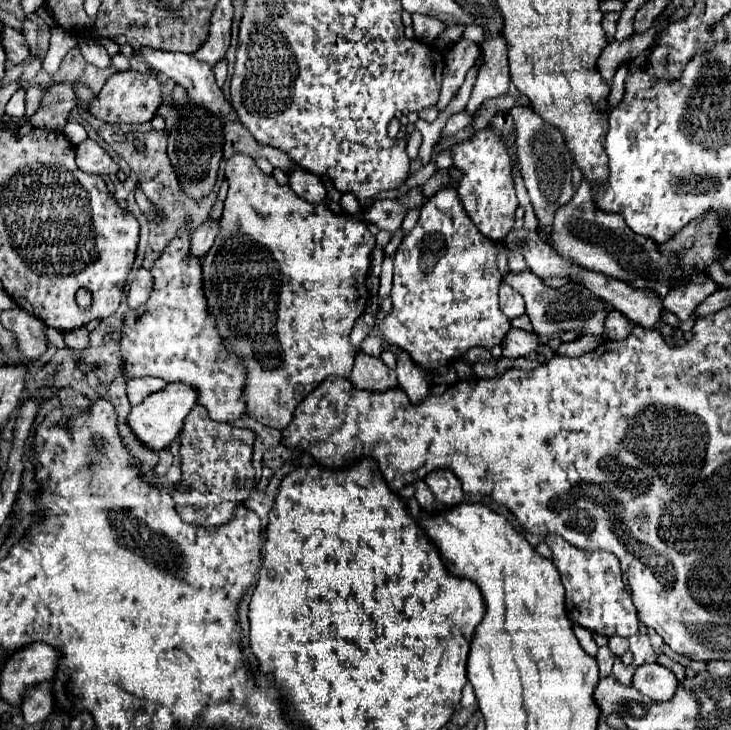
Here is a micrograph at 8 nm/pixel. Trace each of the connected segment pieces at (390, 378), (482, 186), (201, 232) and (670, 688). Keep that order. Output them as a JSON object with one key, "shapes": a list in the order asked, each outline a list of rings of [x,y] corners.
{"shapes":[[[[357,351],[349,379],[355,383],[355,387],[367,391],[387,391],[391,385],[397,385],[395,371],[385,367],[379,357],[367,355],[363,351]]],[[[487,127],[473,139],[461,141],[449,149],[453,151],[453,165],[463,171],[463,179],[457,185],[457,191],[467,215],[483,235],[491,239],[503,239],[503,235],[507,235],[513,228],[515,209],[519,202],[511,173],[511,160],[507,149],[503,147],[503,139],[499,139],[499,131]]],[[[203,223],[203,225],[191,235],[189,255],[195,257],[195,259],[201,259],[201,257],[211,249],[217,231],[219,231],[219,225],[217,225],[217,223]]],[[[643,663],[635,669],[631,687],[655,701],[667,701],[675,693],[677,677],[659,663]]]]}

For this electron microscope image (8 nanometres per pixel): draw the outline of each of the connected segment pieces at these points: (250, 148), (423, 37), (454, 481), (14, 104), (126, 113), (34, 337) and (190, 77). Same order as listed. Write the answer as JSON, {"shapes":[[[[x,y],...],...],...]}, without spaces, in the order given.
{"shapes":[[[[233,123],[233,125],[225,125],[225,149],[223,149],[223,157],[229,159],[237,153],[245,153],[251,157],[259,157],[261,155],[261,145],[253,139],[253,135],[241,127],[241,123]]],[[[415,13],[413,15],[413,29],[415,29],[415,37],[423,43],[433,43],[433,39],[437,39],[445,29],[447,25],[431,15],[421,15],[421,13]]],[[[435,471],[423,479],[427,487],[433,491],[435,501],[445,507],[455,507],[465,501],[465,493],[461,491],[459,479],[451,471]]],[[[25,89],[15,91],[13,97],[7,101],[7,115],[15,115],[15,117],[25,115]]],[[[119,71],[107,79],[101,93],[91,99],[89,115],[95,119],[103,119],[107,123],[147,123],[155,117],[157,107],[161,105],[161,85],[153,73],[139,71]]],[[[15,307],[15,309],[3,311],[1,321],[17,337],[17,343],[21,349],[21,363],[29,363],[43,355],[45,335],[43,335],[43,321],[39,317]]],[[[125,45],[121,47],[121,53],[125,57],[139,57],[143,59],[155,73],[163,73],[167,77],[171,77],[175,83],[183,85],[191,97],[191,101],[197,105],[197,107],[203,107],[207,111],[211,111],[213,115],[221,117],[221,119],[227,119],[231,117],[233,113],[233,105],[225,99],[221,87],[215,83],[215,77],[213,77],[213,71],[211,67],[205,67],[203,63],[199,63],[197,59],[191,59],[191,55],[187,53],[177,53],[177,51],[161,51],[161,49],[151,49],[151,47],[141,47],[139,51],[133,49],[131,45]]]]}

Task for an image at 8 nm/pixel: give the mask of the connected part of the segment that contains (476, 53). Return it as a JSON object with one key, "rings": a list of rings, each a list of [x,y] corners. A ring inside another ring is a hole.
{"rings":[[[459,39],[455,45],[449,47],[449,51],[445,55],[441,99],[439,99],[439,103],[436,105],[438,112],[442,112],[449,105],[449,101],[453,99],[457,89],[463,85],[467,71],[471,67],[475,67],[479,57],[481,57],[481,47],[475,41]]]}

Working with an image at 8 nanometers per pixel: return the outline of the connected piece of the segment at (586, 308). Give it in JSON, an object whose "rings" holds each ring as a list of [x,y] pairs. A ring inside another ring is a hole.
{"rings":[[[529,269],[523,271],[523,275],[515,275],[515,273],[507,273],[503,279],[507,285],[511,285],[517,293],[521,293],[521,297],[525,299],[527,305],[527,315],[533,323],[533,331],[537,335],[545,335],[545,337],[553,337],[561,331],[577,331],[583,335],[595,335],[601,337],[605,331],[605,319],[607,319],[607,309],[605,309],[605,301],[595,297],[585,285],[581,283],[569,283],[565,287],[553,289],[547,287],[543,283],[543,279],[539,279],[537,275],[533,275]]]}

